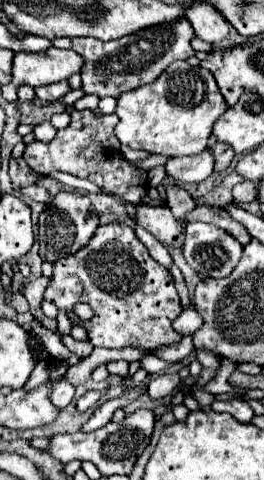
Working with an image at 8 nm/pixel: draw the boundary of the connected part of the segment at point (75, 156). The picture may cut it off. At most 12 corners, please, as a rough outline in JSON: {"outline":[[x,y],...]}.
{"outline":[[73,110],[23,158],[41,176],[89,178],[131,204],[147,172],[123,158],[115,114]]}

